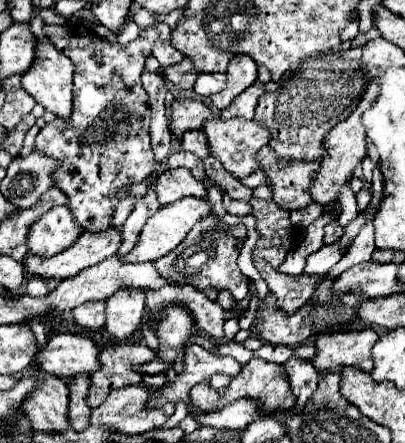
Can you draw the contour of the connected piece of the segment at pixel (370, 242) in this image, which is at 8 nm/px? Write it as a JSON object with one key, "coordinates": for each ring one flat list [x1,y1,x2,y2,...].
{"coordinates":[[368,222,360,230,360,234,354,238,348,252,342,256,342,260,336,266,332,266,330,272,324,276,340,276,346,268,352,268,358,262,366,262,370,258,370,254,374,252,374,248,376,248,374,246,374,226,372,226,372,222]]}

